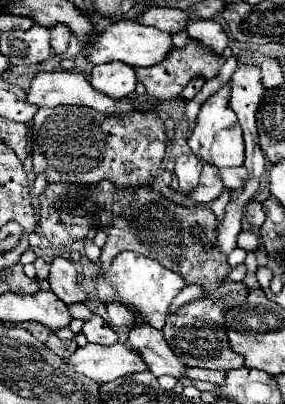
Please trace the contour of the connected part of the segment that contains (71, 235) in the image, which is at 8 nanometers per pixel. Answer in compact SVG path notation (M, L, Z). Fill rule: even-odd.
M103 179L101 183L91 183L91 187L79 183L49 183L49 189L41 193L39 203L39 233L47 237L49 243L57 249L85 239L91 229L107 231L107 243L103 245L101 255L103 271L107 271L115 255L119 255L125 249L131 249L179 273L185 285L199 285L203 289L203 297L223 299L223 305L227 309L243 303L243 299L249 293L243 283L221 283L221 279L229 275L231 267L223 253L205 251L211 249L211 245L215 243L217 229L217 219L207 205L183 207L165 199L153 187L143 185L119 189L109 179ZM195 227L203 229L203 239L193 237Z

